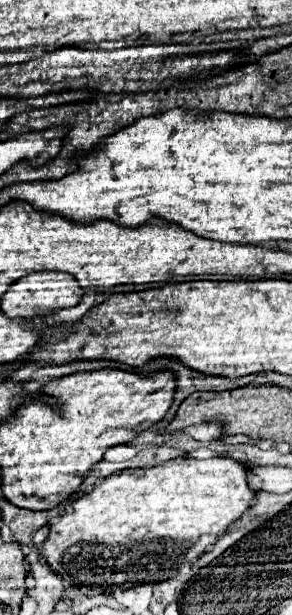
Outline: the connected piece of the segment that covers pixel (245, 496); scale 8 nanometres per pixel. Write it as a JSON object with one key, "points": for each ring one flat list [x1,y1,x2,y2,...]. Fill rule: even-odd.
{"points":[[232,457,210,459,170,459,152,469,126,469,120,475,110,475,94,485,94,489,74,501,74,511,52,523,50,535,44,541,42,555,48,565,62,575,66,585,86,585,96,589,128,589,142,583,152,583,162,569,176,569,184,563,196,563,200,555,212,549,228,525,256,499,256,491,248,485,246,463]]}

